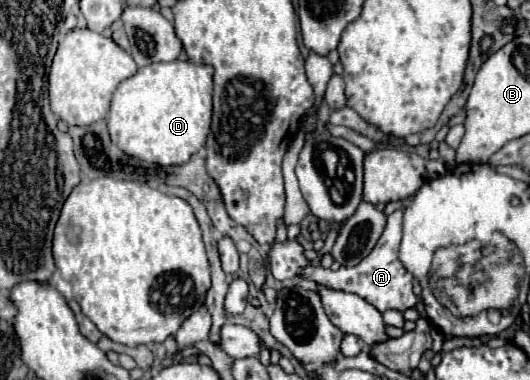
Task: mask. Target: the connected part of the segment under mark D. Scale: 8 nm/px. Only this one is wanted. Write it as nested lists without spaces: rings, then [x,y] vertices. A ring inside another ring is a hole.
[[[155,62],[123,80],[111,100],[109,134],[125,154],[149,164],[185,164],[205,146],[211,126],[213,68],[193,62]]]

